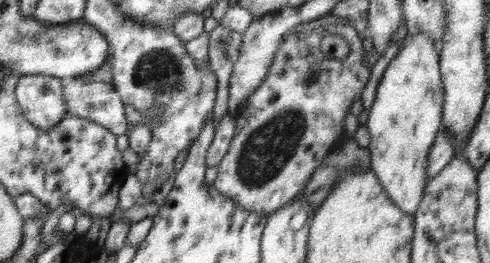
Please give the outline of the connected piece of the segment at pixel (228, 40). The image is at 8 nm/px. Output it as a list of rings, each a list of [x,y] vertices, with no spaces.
[[[220,24],[209,32],[207,49],[209,69],[218,83],[215,107],[213,107],[215,130],[223,116],[228,113],[229,79],[233,73],[233,65],[240,55],[241,43],[243,43],[243,34],[228,27],[222,27]]]

